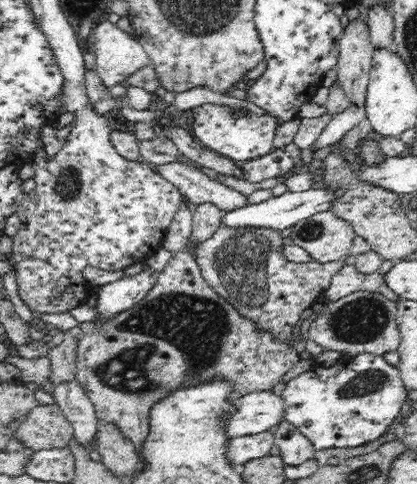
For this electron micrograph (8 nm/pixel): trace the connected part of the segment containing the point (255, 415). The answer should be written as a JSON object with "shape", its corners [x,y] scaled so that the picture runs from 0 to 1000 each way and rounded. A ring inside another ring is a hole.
{"shape":[[[645,806],[578,818],[561,835],[568,847],[537,868],[532,880],[552,907],[643,890],[679,870],[691,845],[676,816]]]}

